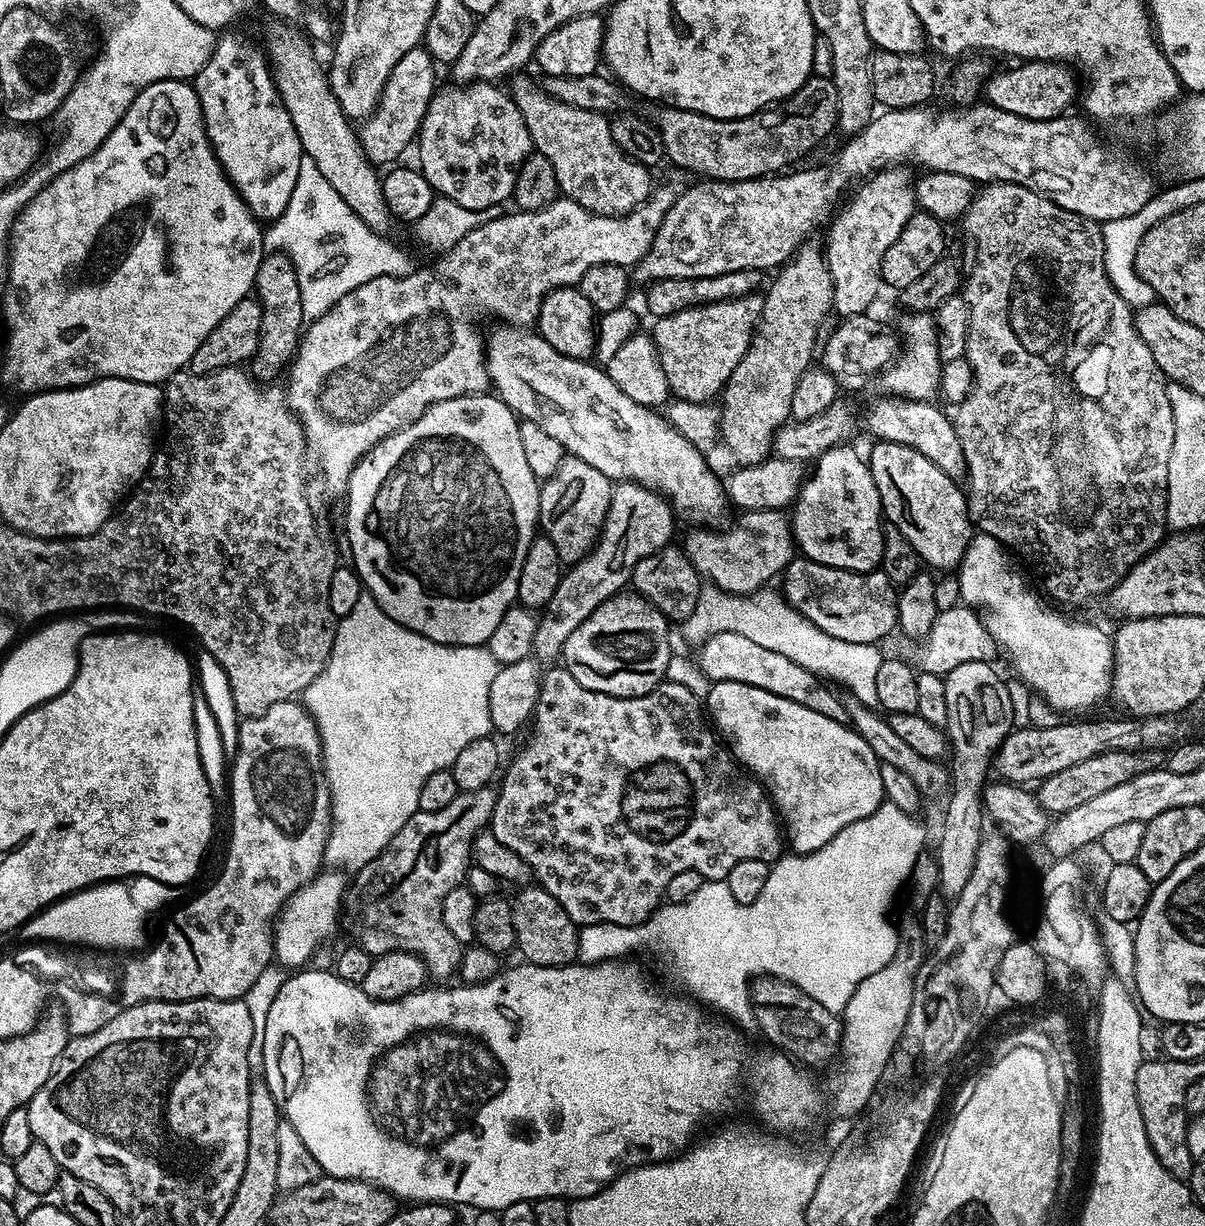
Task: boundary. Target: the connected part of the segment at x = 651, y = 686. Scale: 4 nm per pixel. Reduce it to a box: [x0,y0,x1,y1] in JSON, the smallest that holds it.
[562,590,672,698]

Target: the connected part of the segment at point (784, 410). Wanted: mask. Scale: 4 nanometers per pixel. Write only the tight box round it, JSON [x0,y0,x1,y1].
[720,238,834,465]

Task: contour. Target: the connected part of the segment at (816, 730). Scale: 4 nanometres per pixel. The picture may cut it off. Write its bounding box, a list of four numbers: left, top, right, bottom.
[706,681,884,853]

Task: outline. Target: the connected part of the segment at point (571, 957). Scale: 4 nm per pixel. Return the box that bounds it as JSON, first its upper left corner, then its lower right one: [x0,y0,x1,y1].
[511,886,580,968]

